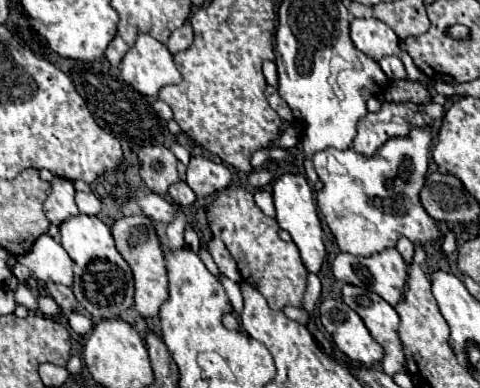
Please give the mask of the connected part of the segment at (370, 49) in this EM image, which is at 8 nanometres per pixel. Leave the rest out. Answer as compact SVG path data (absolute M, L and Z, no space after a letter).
M353 19L351 21L351 39L357 49L373 59L381 59L385 55L395 55L409 63L409 55L399 47L399 37L377 19Z

